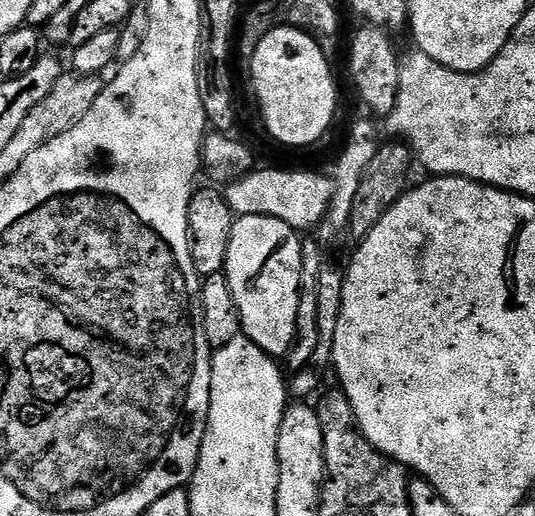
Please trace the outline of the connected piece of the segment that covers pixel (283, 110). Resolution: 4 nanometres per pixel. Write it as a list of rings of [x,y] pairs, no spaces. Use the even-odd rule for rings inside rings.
[[[290,25],[274,27],[257,45],[249,67],[255,95],[263,110],[263,123],[277,142],[287,147],[307,147],[330,129],[335,119],[333,63],[321,53],[313,37]]]

